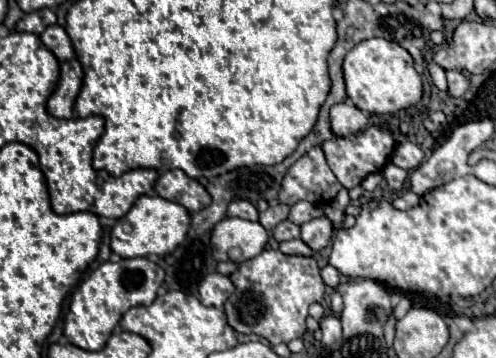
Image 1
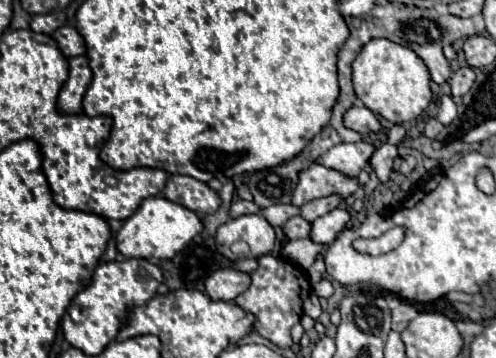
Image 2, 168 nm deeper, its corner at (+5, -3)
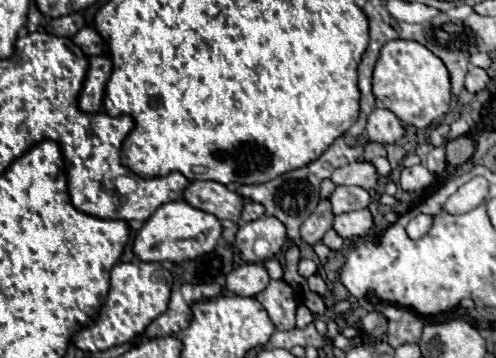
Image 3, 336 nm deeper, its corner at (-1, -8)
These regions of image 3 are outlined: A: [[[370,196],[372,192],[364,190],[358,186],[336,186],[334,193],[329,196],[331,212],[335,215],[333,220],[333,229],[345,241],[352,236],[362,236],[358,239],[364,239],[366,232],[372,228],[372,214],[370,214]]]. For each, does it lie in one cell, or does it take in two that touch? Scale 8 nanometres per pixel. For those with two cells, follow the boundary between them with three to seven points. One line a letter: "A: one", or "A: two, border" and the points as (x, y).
A: two, border (369, 208), (355, 209), (335, 215)

